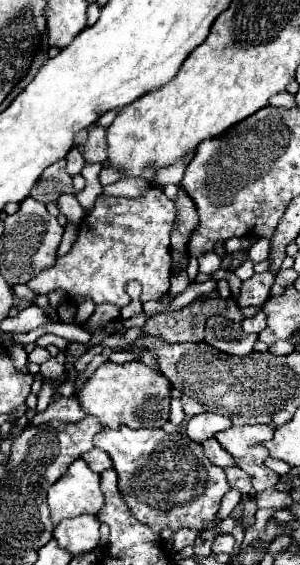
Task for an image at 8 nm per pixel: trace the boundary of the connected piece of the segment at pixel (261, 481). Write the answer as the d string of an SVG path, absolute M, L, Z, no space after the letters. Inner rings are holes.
M267 425L229 427L215 435L221 447L233 457L235 465L251 475L251 483L255 491L265 491L279 483L279 477L269 477L269 473L263 469L265 467L263 461L269 455L263 443L269 441L271 435L273 431Z

